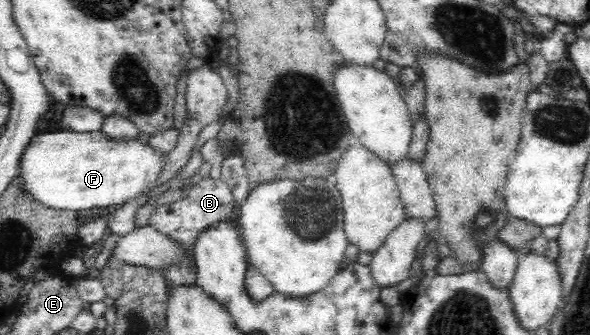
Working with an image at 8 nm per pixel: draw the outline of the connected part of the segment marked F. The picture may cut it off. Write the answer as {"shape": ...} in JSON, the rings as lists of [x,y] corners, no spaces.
{"shape":[[[64,129],[34,135],[19,159],[16,179],[20,189],[48,210],[93,214],[99,208],[115,209],[146,194],[158,180],[166,158],[152,151],[149,143],[110,141],[101,129],[72,132]]]}

